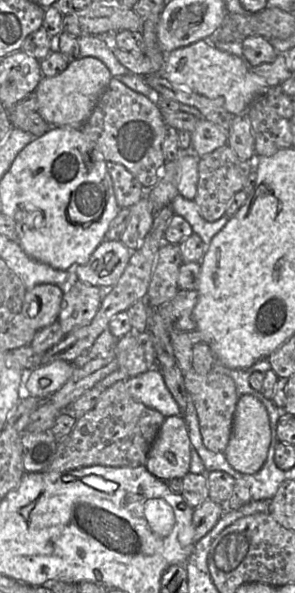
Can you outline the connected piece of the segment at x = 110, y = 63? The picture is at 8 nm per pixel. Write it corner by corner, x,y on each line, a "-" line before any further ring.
81,35
78,38
80,58
94,57
105,64
112,77
132,74
115,57
110,36

